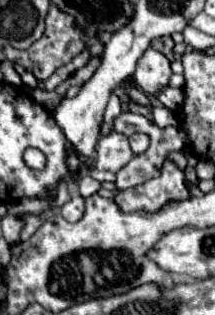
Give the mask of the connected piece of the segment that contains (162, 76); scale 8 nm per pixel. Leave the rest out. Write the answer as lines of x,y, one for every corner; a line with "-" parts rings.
147,49
145,55
139,59
135,69
135,83
139,89
143,89
147,95
159,95
163,87
167,87
171,77
171,65
167,57
155,49

